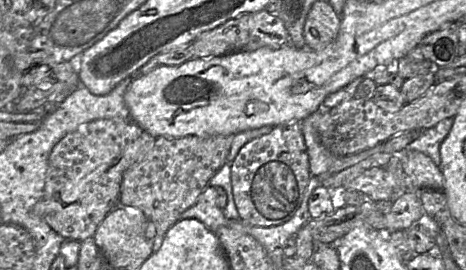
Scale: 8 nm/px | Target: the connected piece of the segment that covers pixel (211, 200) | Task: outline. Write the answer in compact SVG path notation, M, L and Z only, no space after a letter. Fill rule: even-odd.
M208 185L203 192L199 195L198 199L196 200L195 204L185 210L180 219L187 219L187 218L195 218L201 221L208 229L212 232L217 231L218 228L222 226L227 226L232 221L239 221L244 223L240 218L239 219L228 219L223 214L223 209L219 208L217 205L217 189L212 185Z

